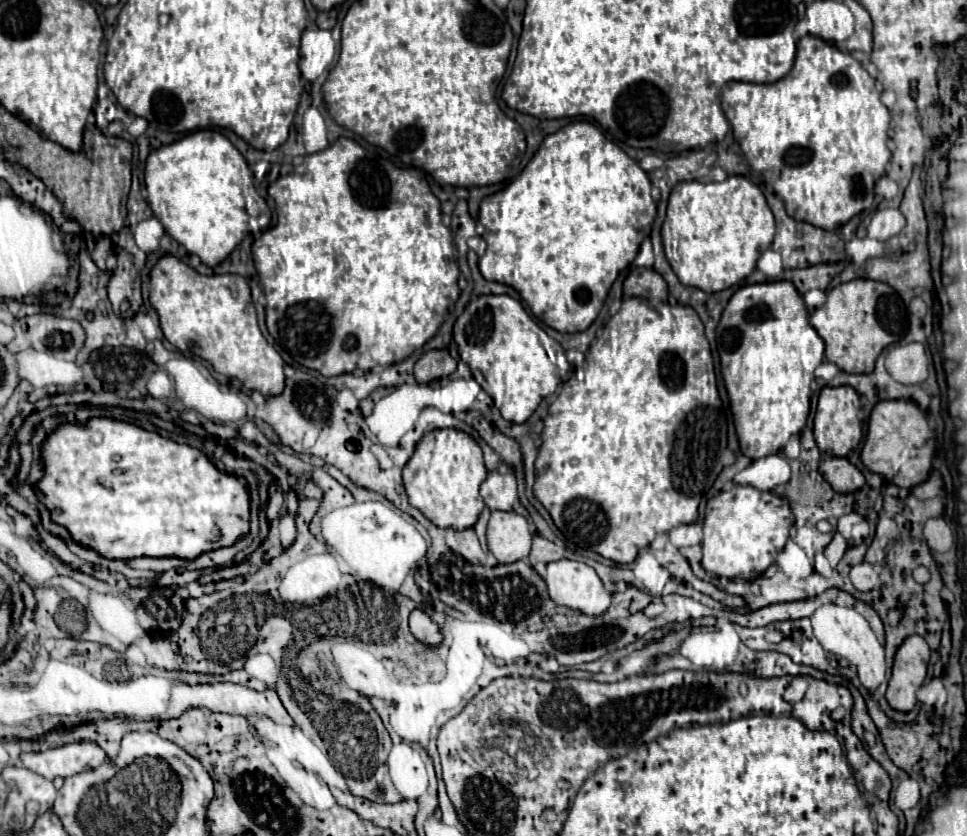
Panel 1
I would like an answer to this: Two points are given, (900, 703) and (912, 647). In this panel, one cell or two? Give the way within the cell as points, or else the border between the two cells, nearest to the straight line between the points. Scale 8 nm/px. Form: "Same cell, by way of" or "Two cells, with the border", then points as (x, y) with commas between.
Same cell, by way of (910, 676)

